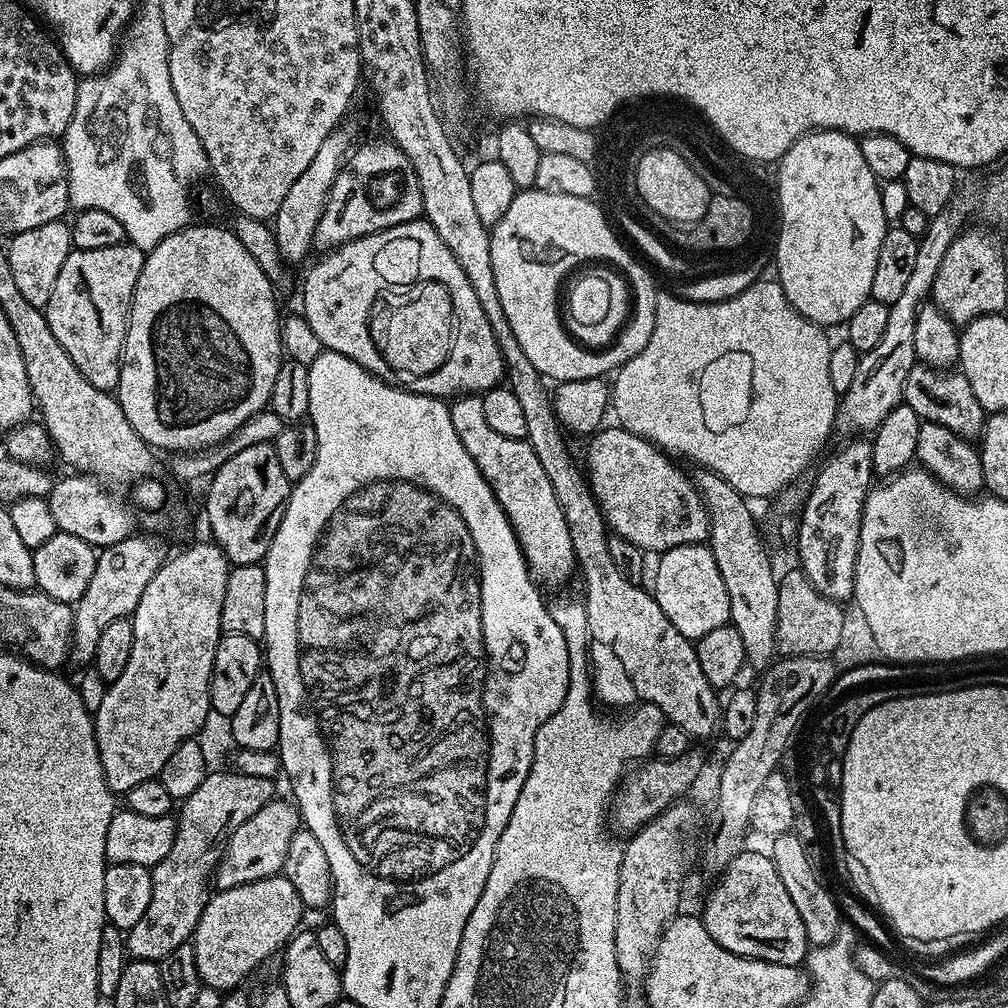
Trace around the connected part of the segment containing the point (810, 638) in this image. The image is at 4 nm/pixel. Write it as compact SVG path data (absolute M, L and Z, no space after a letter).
M792 566L788 573L779 577L776 651L785 656L831 657L841 637L842 620L845 609L837 601L826 598L814 590L810 578Z

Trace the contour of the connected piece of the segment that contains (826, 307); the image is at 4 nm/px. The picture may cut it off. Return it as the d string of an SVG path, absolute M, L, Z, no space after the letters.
M834 130L806 133L780 157L776 191L779 199L778 235L775 243L775 279L782 286L790 306L810 322L821 326L847 325L850 314L870 299L878 250L886 238L890 221L882 210L881 181L862 155L859 139Z

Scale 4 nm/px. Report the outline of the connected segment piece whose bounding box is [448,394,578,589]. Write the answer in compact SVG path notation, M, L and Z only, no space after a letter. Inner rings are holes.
M480 394L455 397L448 413L462 446L466 446L466 454L474 458L474 466L478 466L490 490L494 490L494 498L498 498L508 516L532 579L545 589L566 583L578 568L574 546L570 542L570 526L566 526L566 514L562 514L562 506L558 506L554 486L550 486L550 478L546 478L538 454L534 454L527 440L506 438L486 423Z

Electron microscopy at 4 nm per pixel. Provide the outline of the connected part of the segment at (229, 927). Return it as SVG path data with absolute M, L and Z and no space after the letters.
M282 874L267 876L242 886L221 888L215 894L209 895L208 905L202 910L202 918L190 941L194 950L194 962L198 962L201 985L217 990L232 990L243 985L240 983L263 960L268 959L274 952L279 953L284 945L296 935L301 927L300 919L304 915L306 915L306 909L302 898L298 898L298 890L294 890L294 885Z

